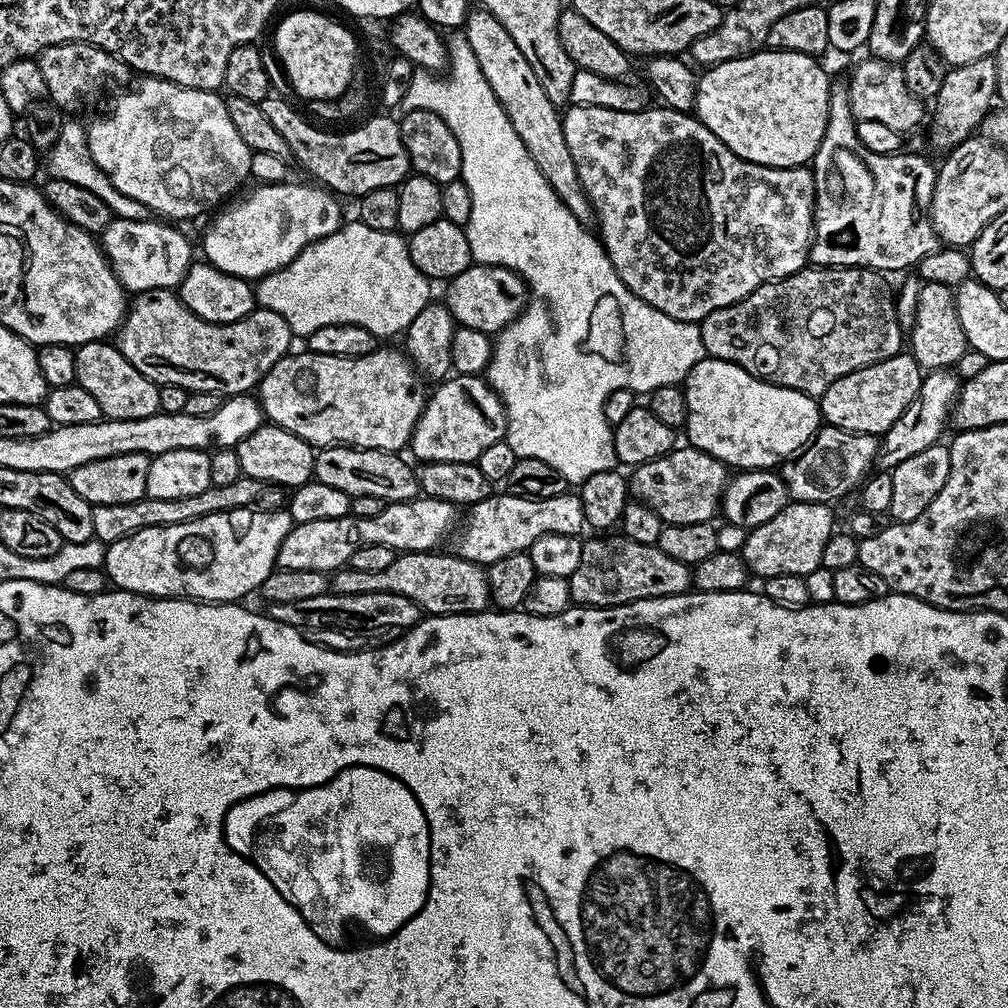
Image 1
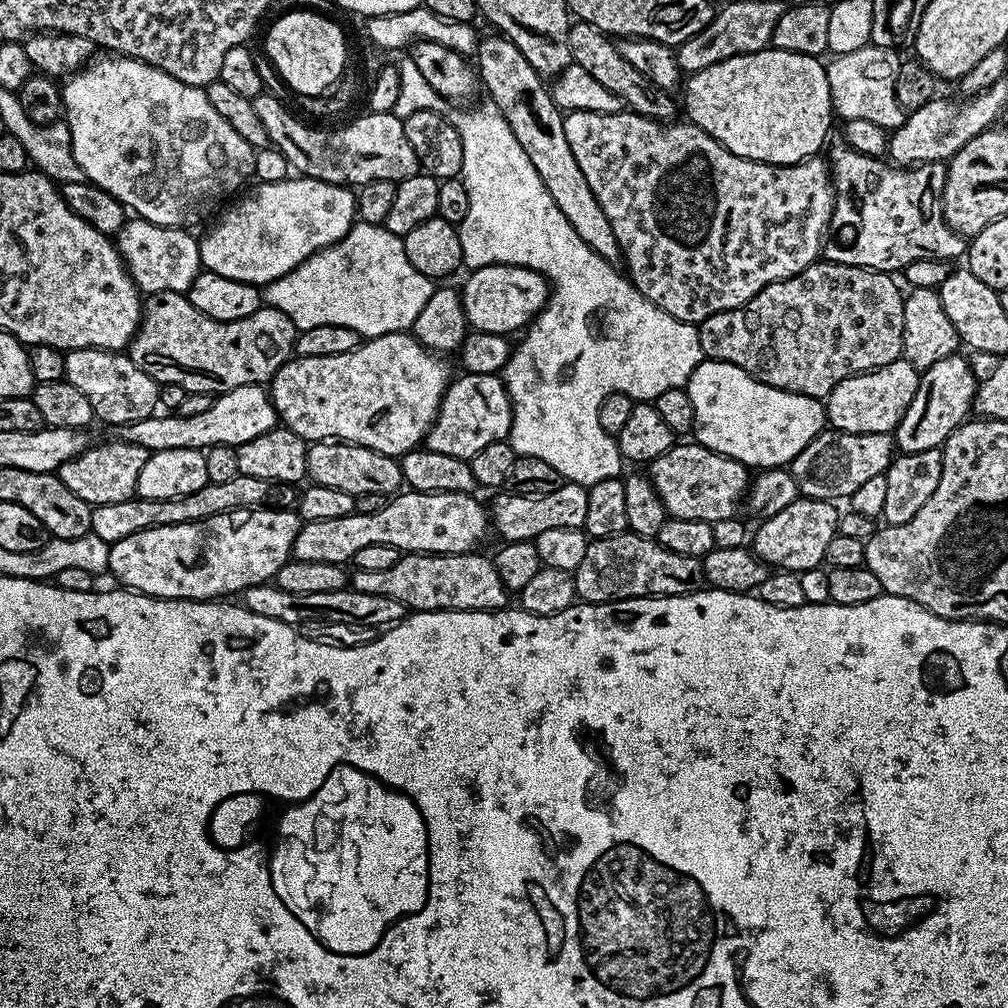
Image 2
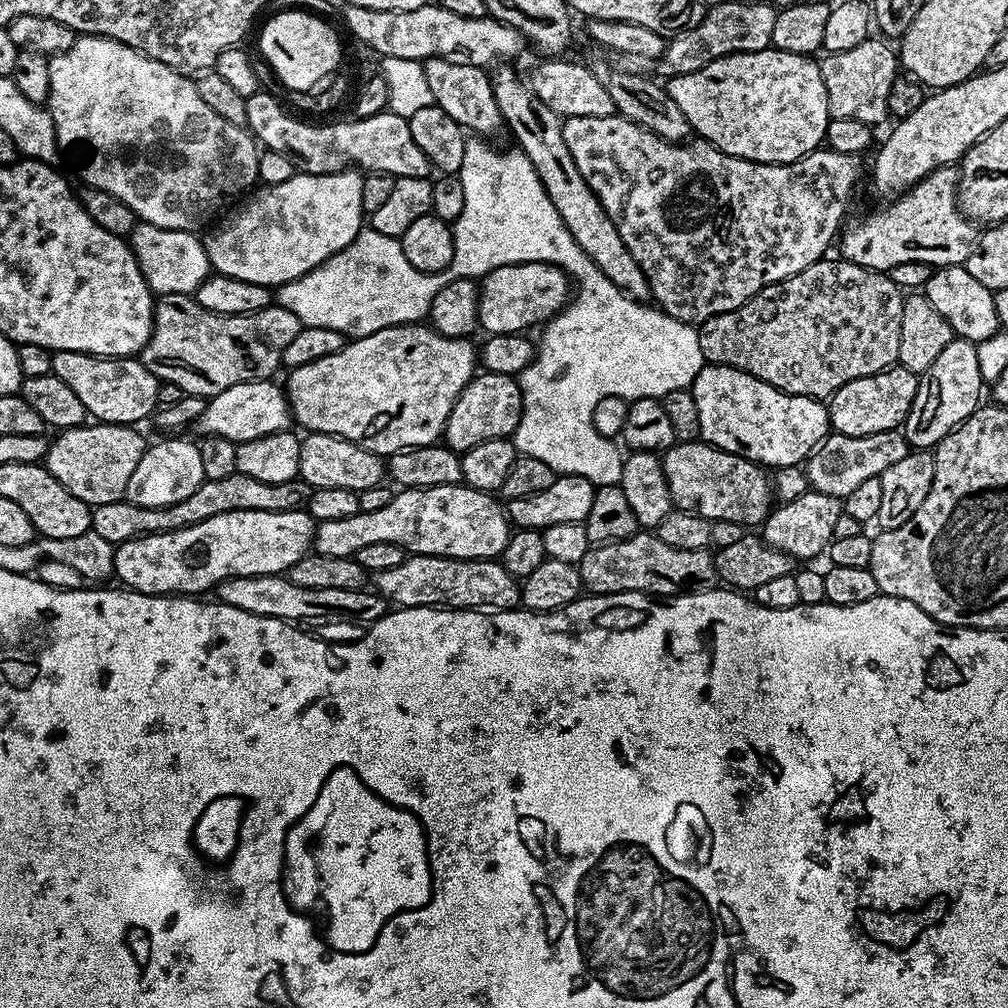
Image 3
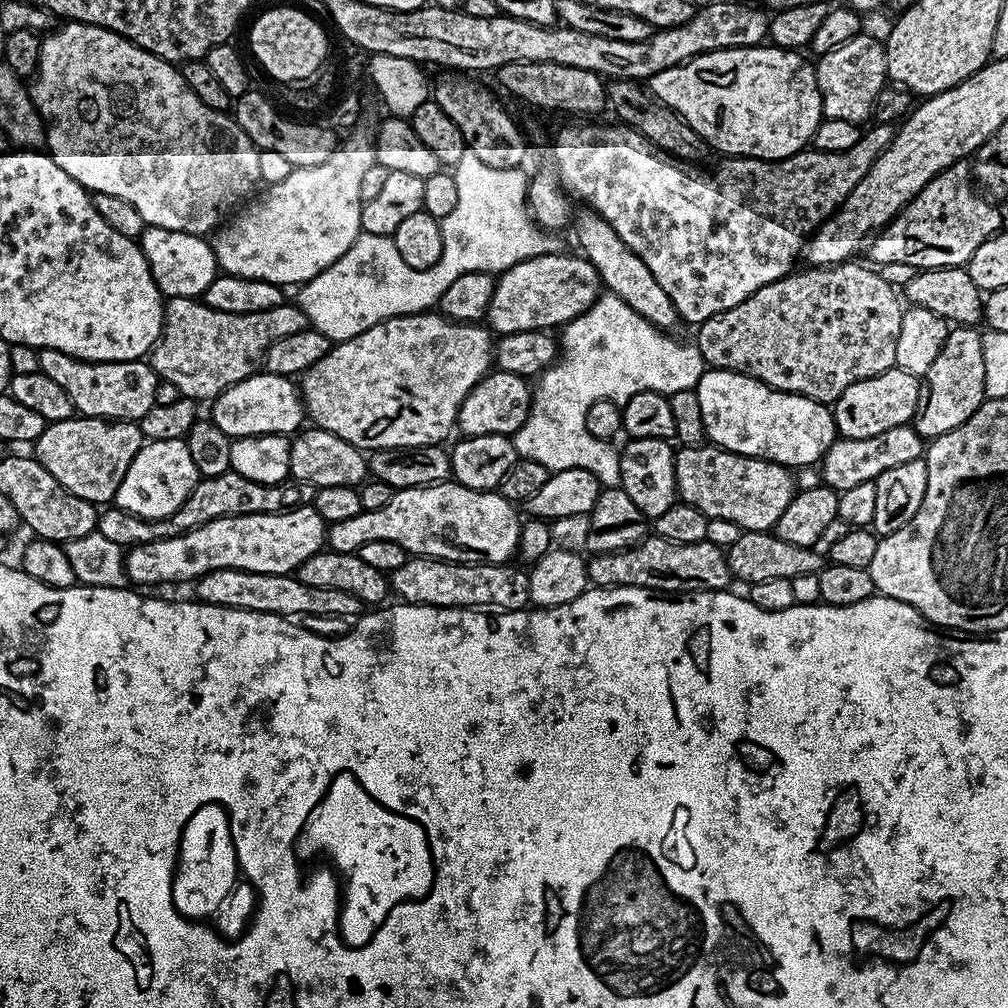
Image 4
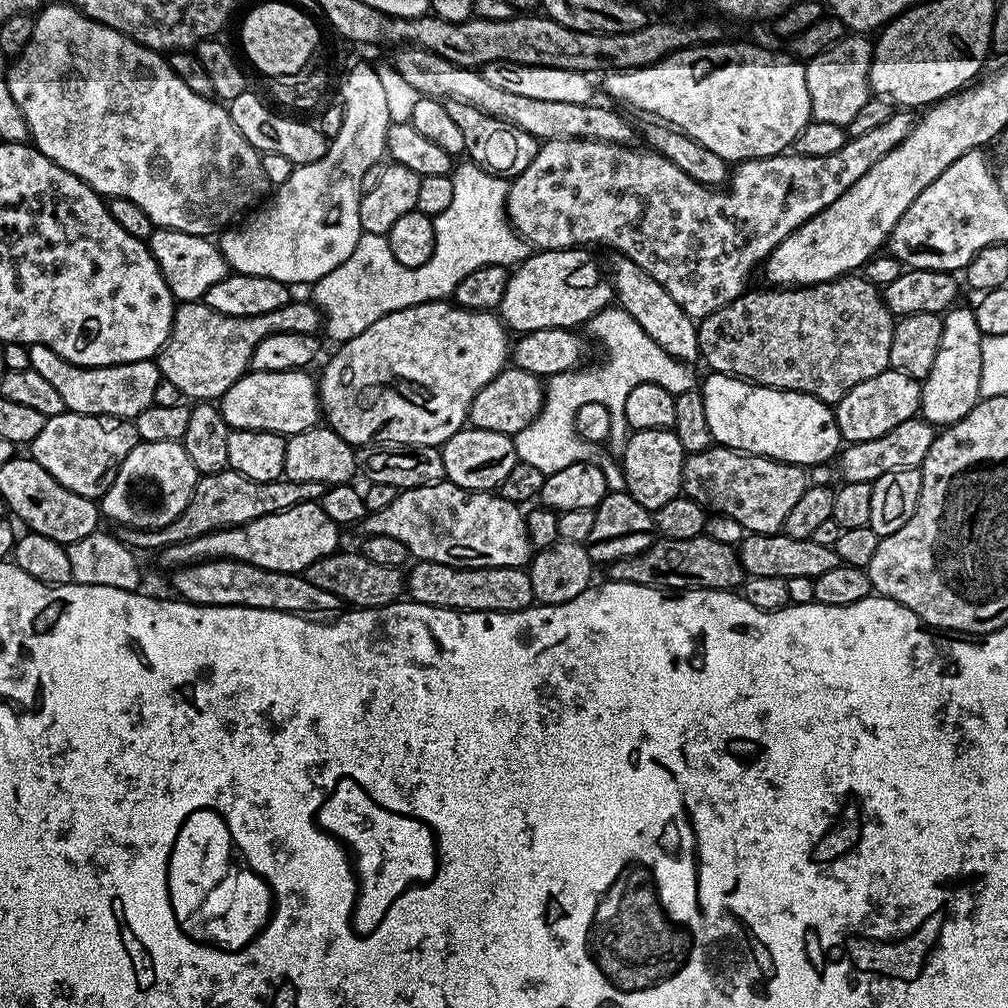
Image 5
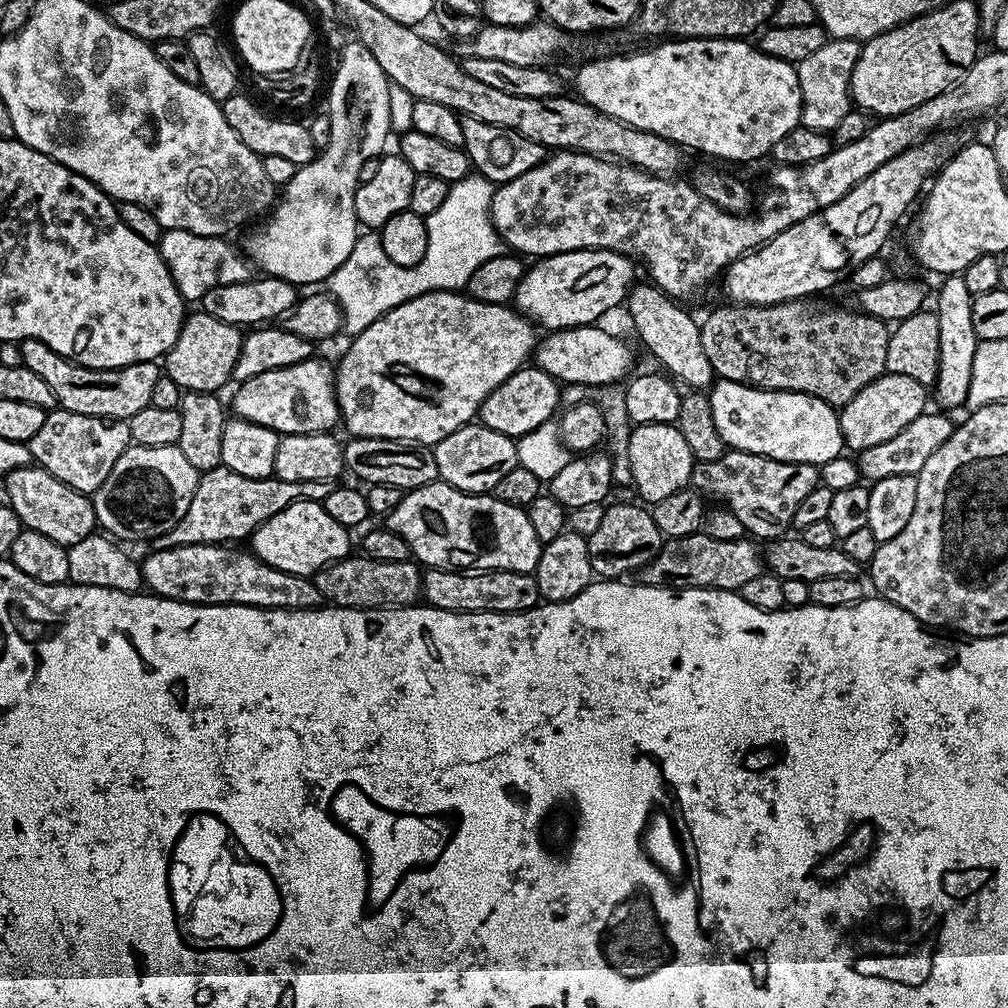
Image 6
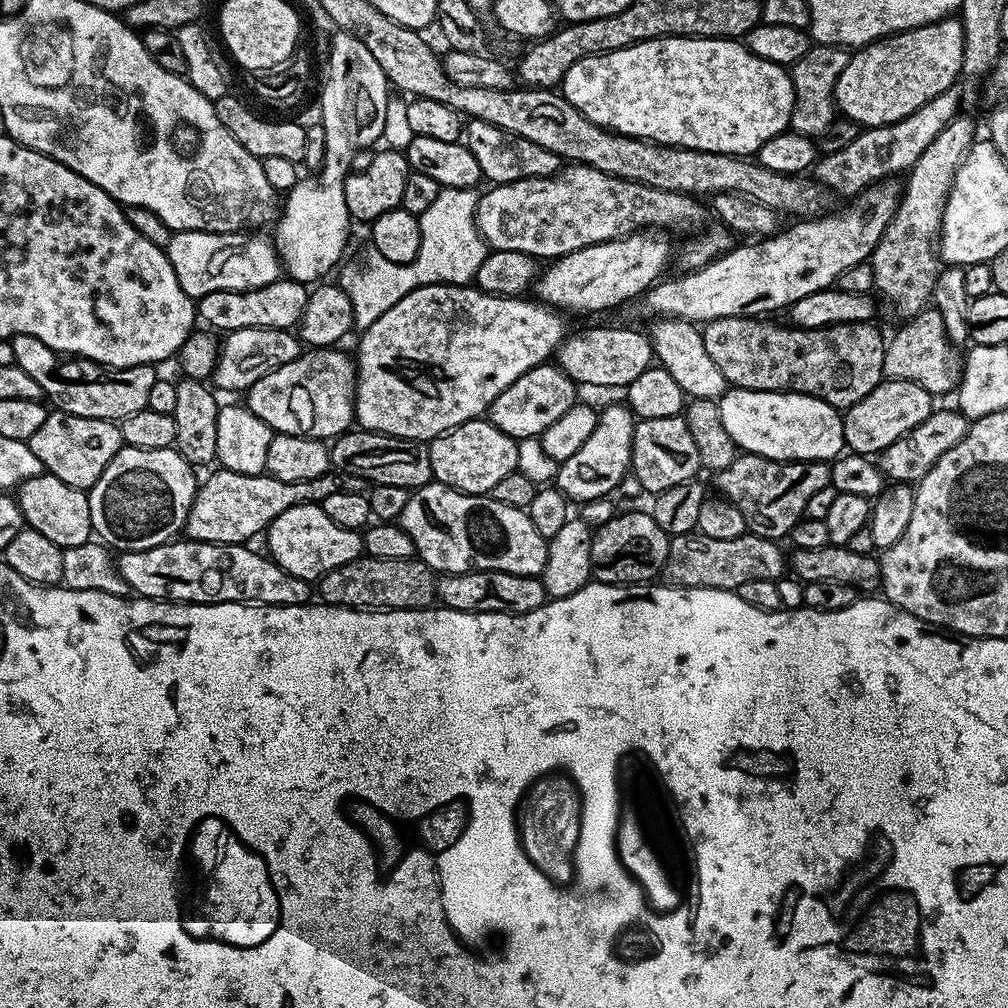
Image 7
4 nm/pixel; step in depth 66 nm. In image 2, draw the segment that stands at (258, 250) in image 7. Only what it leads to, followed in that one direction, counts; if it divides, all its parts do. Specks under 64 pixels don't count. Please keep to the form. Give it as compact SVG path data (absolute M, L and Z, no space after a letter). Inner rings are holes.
M128 218L122 230L116 233L114 243L141 293L162 290L187 293L196 275L202 271L200 245L192 234L183 228L163 228L149 220Z

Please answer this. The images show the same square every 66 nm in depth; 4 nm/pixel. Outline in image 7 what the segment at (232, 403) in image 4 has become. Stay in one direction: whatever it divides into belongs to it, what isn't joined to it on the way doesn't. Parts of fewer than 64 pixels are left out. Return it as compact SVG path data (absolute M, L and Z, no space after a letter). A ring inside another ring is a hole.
M336 346L304 350L294 362L273 368L248 388L247 408L276 434L285 432L325 442L344 435L354 424L356 362L340 350Z

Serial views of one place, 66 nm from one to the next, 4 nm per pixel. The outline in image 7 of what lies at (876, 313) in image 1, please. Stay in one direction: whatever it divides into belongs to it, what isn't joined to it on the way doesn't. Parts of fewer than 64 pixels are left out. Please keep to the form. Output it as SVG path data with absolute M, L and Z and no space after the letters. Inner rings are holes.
M731 316L730 318L718 318L717 320L709 320L703 325L702 331L704 333L704 341L706 342L706 351L710 353L710 358L713 362L718 365L718 370L722 370L725 381L733 388L749 388L755 392L801 392L803 396L813 396L818 398L822 402L826 402L831 408L837 410L847 410L850 406L854 406L854 402L858 402L862 398L866 398L866 394L870 394L870 390L874 390L874 386L878 386L880 381L885 379L884 375L884 345L886 343L886 336L883 336L878 329L875 328L875 323L869 322L867 324L831 324L825 328L798 328L795 326L787 326L788 328L783 328L780 324L775 324L775 319L772 318L757 318L755 316Z

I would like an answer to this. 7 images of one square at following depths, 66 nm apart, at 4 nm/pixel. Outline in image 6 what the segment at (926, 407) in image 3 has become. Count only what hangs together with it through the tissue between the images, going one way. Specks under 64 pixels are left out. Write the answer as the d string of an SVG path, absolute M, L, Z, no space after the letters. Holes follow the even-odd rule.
M948 274L943 277L944 285L936 296L934 311L938 318L938 374L934 385L934 400L945 409L967 405L970 394L970 374L974 374L974 350L977 338L974 334L974 322L970 319L972 292L966 290L963 275Z

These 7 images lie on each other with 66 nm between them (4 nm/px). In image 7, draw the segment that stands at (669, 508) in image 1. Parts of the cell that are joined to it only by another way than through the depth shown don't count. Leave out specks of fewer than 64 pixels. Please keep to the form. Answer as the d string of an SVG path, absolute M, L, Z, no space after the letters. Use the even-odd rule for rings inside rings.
M737 454L734 462L726 466L726 470L715 473L716 488L723 499L728 500L738 510L742 510L742 518L746 518L746 529L753 536L761 536L767 540L783 541L791 533L792 527L805 519L806 502L818 494L818 490L829 487L832 482L831 467L823 460L771 460L751 454Z

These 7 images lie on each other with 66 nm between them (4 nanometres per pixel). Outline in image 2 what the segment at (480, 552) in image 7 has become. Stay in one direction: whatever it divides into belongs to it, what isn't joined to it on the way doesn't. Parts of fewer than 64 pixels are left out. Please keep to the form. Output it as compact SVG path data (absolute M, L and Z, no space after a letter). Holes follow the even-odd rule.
M401 491L393 495L388 505L374 514L362 514L354 511L342 518L322 518L301 523L294 538L292 556L302 562L334 562L347 565L366 546L394 546L401 554L410 552L470 552L476 543L490 532L490 512L476 501L475 495L466 492L413 492Z

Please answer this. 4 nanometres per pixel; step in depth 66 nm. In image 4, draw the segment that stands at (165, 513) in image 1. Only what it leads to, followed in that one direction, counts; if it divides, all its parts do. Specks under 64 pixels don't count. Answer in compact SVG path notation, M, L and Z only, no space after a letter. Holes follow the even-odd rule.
M230 470L226 474L218 474L218 478L197 479L194 490L188 495L186 502L182 502L182 506L178 506L174 514L161 520L138 518L121 508L105 507L97 515L96 531L102 534L102 538L110 542L118 542L120 548L127 550L146 542L158 542L162 538L181 536L206 522L214 522L218 518L242 514L287 512L289 508L299 508L315 499L316 487L313 484L301 484L291 478L282 484L250 482L250 478L242 478L242 474Z

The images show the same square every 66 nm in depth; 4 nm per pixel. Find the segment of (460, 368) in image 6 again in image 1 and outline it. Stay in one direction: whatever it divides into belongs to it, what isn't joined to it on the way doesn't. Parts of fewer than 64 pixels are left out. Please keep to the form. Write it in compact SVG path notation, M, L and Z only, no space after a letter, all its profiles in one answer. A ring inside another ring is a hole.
M380 346L377 347L375 352L371 352L365 356L331 356L330 354L314 354L307 350L301 350L297 356L295 354L289 354L283 356L278 362L274 362L274 366L260 379L258 399L260 408L264 411L265 417L271 423L276 424L282 430L290 430L290 434L298 434L298 438L302 438L307 444L313 445L317 449L333 446L351 446L354 448L377 448L383 452L399 453L401 450L409 447L412 431L424 409L426 403L426 388L424 392L423 386L425 387L416 369L413 368L412 361L400 350L395 352L392 348Z

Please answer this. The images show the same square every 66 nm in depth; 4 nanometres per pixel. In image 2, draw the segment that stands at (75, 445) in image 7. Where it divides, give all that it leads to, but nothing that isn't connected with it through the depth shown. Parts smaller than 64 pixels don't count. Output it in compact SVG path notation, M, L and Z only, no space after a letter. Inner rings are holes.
M109 439L109 444L93 443L85 452L66 461L58 475L60 480L78 498L82 498L93 506L106 502L126 502L136 495L138 474L142 474L142 466L146 466L150 453L142 446L128 444L125 440Z

